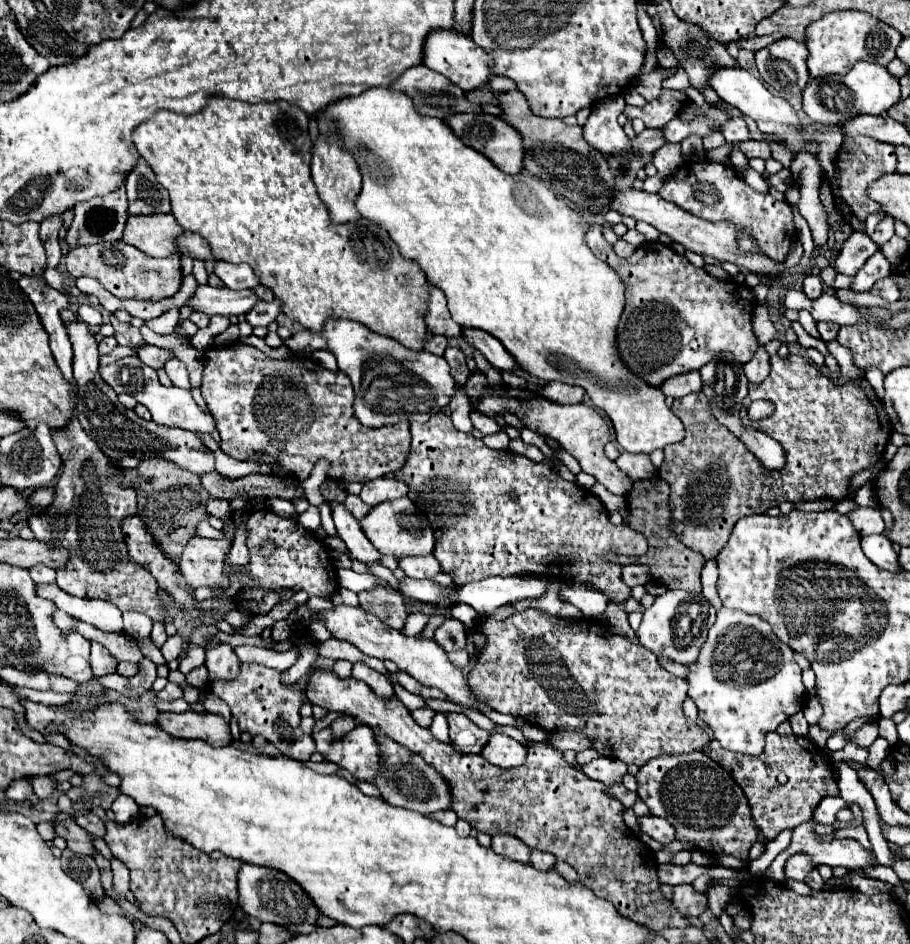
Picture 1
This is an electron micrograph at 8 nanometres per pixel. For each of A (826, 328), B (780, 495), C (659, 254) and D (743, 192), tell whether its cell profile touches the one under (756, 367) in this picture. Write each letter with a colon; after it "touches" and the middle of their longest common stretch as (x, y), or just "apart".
A: apart
B: touches (766, 376)
C: touches (751, 357)
D: apart

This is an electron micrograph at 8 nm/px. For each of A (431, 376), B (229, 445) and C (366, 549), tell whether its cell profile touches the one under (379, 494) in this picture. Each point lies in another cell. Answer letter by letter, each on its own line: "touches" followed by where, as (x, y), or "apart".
A: apart
B: touches (379, 477)
C: apart

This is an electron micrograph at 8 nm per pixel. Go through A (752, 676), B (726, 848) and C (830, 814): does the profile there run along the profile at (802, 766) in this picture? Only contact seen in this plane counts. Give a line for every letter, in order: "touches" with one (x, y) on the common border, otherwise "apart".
A: touches (741, 751)
B: touches (736, 783)
C: touches (820, 802)

